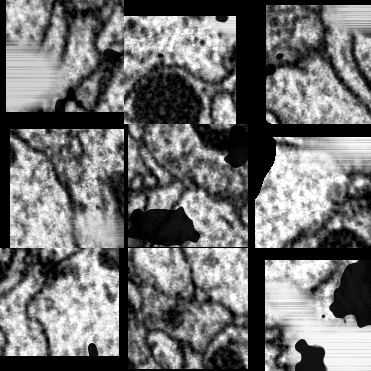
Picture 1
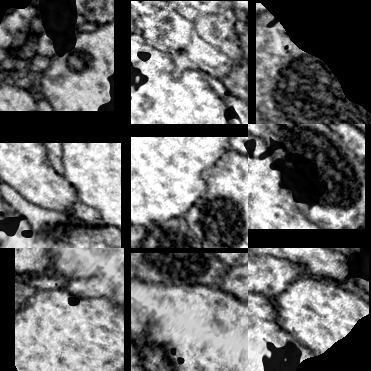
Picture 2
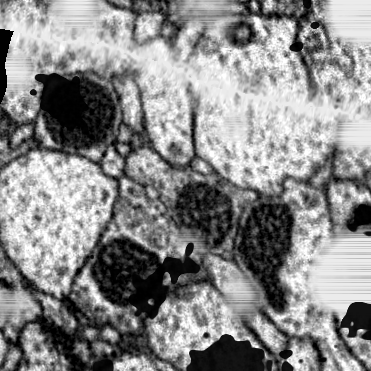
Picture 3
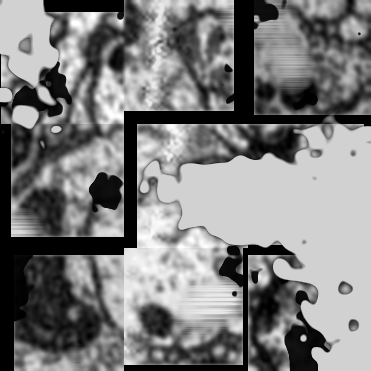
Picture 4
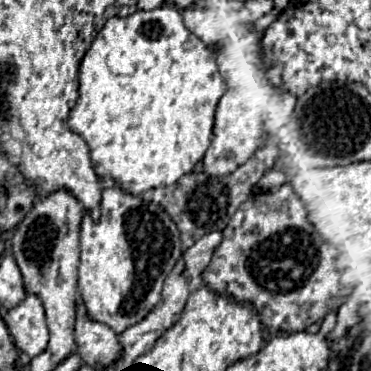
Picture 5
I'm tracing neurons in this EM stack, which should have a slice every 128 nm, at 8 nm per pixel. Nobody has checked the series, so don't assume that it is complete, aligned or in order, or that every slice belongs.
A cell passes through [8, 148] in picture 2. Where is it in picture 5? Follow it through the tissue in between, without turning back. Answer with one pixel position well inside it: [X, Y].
[236, 136]

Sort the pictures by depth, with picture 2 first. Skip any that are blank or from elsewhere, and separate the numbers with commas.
2, 3, 5, 1, 4

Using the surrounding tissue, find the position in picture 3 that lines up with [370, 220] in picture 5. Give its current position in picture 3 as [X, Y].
[43, 212]

